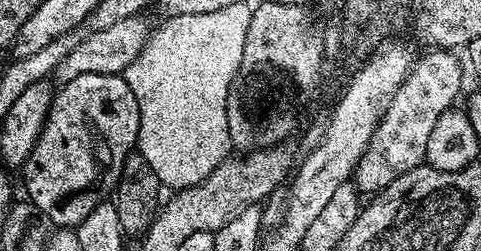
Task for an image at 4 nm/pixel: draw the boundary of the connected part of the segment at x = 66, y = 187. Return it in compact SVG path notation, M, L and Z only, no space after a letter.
M84 73L72 81L61 84L53 92L50 100L50 112L44 121L44 129L27 157L20 174L26 182L29 202L46 214L51 224L62 229L77 228L92 213L100 201L100 195L94 187L102 191L105 187L113 188L117 184L124 161L135 150L140 129L140 105L136 93L122 75L105 75L104 73Z

